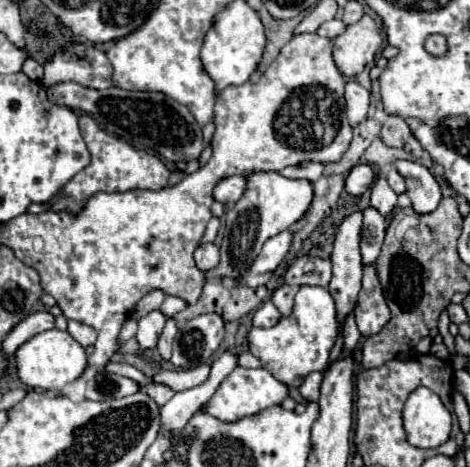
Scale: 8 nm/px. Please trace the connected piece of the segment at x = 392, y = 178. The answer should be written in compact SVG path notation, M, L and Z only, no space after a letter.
M389 169L389 173L387 173L387 181L389 181L391 189L393 189L397 195L405 193L405 181L403 181L403 177L401 177L397 171Z

